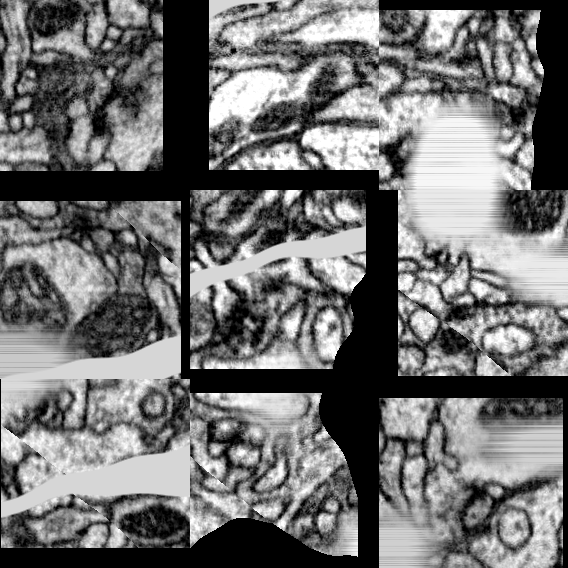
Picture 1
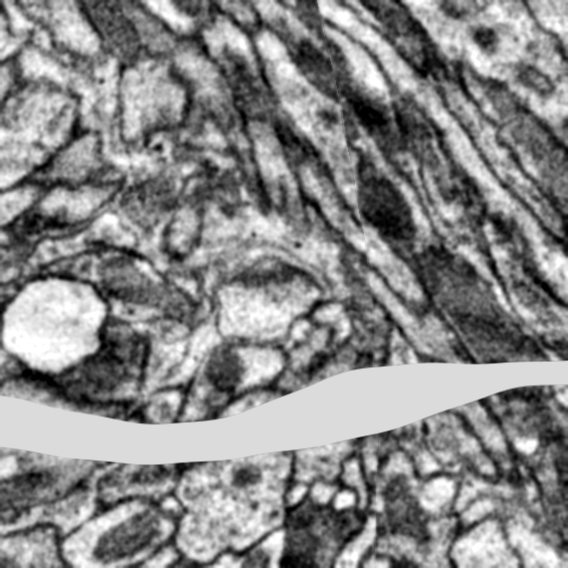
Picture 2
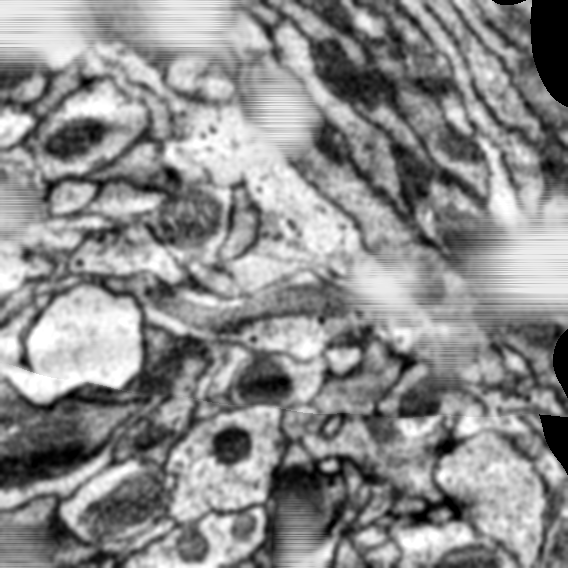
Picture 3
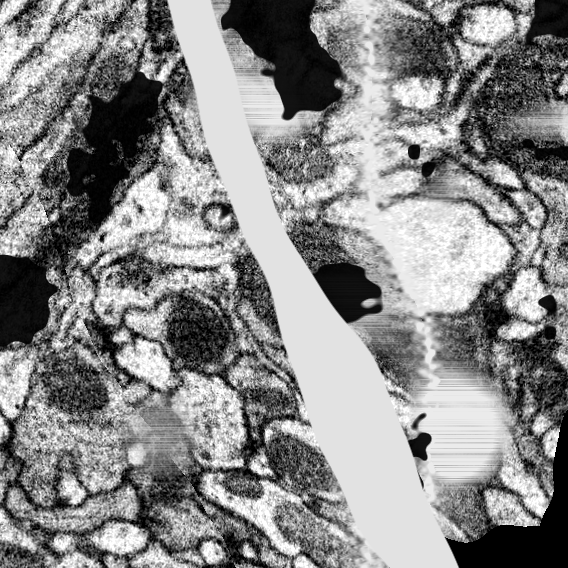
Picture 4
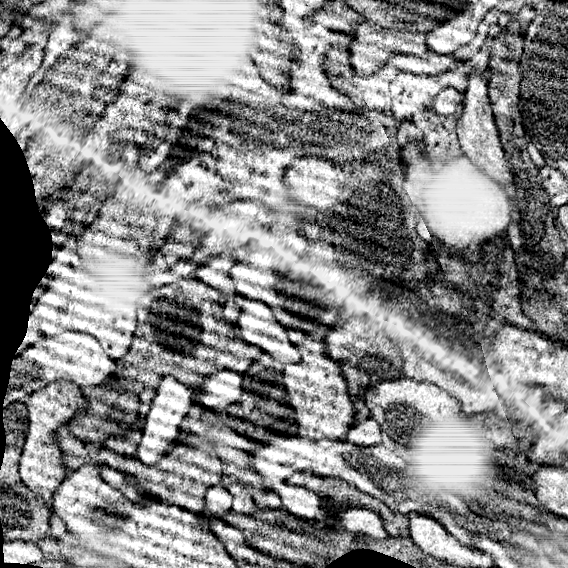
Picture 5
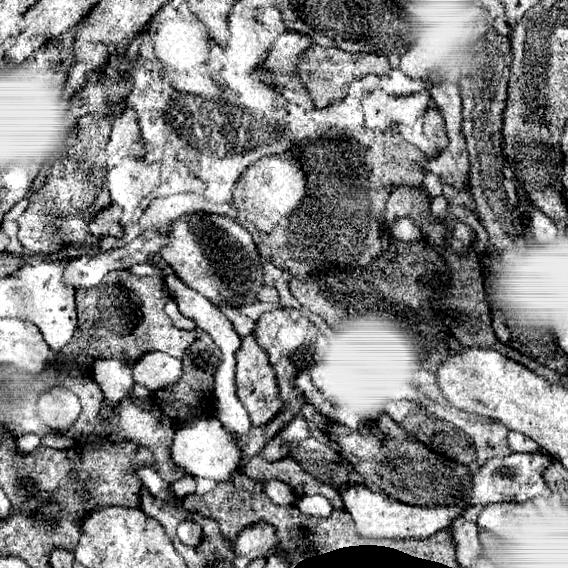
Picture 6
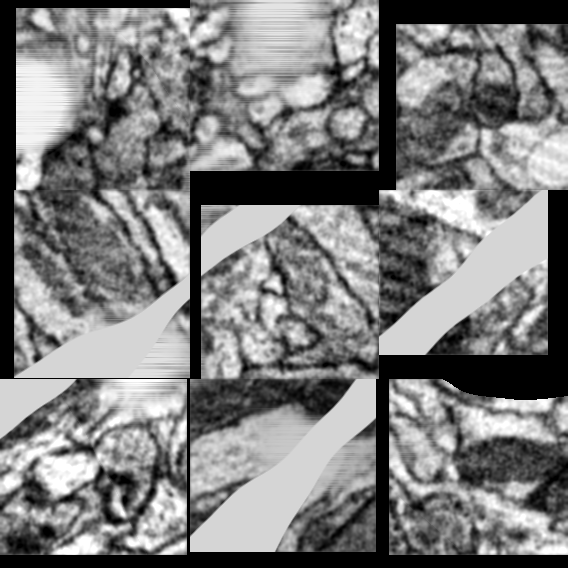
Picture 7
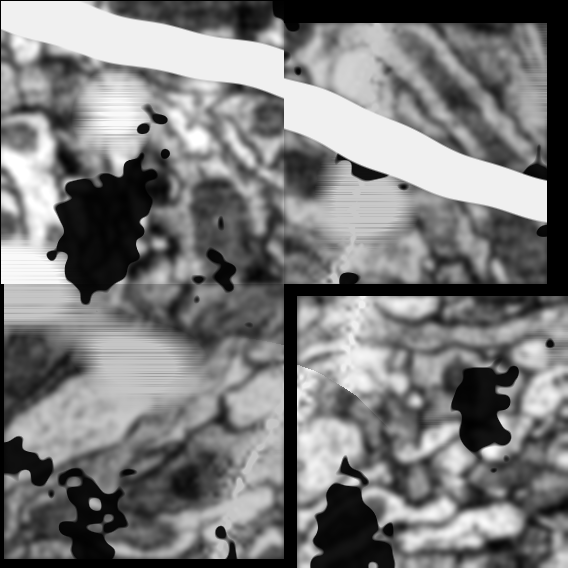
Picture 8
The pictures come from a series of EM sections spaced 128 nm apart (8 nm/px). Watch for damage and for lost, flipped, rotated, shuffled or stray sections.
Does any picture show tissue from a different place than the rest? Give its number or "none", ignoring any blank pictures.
1

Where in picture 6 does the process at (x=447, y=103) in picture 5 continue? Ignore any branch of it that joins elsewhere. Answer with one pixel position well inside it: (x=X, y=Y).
(x=435, y=127)

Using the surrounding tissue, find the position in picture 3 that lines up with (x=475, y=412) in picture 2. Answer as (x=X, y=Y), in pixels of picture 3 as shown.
(x=495, y=349)

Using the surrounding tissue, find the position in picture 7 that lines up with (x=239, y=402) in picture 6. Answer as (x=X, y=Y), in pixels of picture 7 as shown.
(x=176, y=529)

